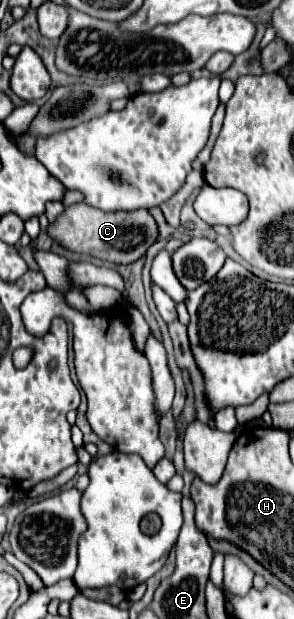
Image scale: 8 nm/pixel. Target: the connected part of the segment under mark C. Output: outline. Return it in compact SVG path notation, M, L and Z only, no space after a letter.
M74 203L64 209L54 225L48 227L48 235L76 253L86 253L110 263L134 263L146 255L150 245L156 243L158 225L146 209L102 211L88 203Z

